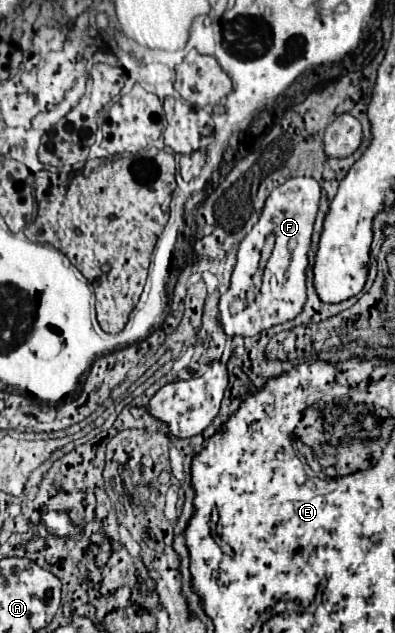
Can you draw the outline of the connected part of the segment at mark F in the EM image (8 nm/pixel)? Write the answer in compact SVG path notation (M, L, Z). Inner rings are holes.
M288 178L272 190L260 220L238 248L232 282L220 298L220 324L228 336L256 336L276 324L294 320L306 304L306 268L318 214L318 182ZM262 252L270 256L264 258Z

